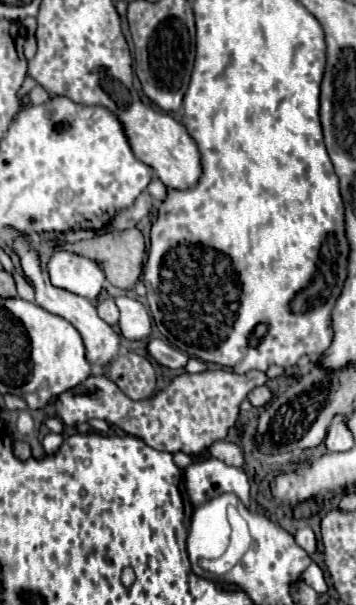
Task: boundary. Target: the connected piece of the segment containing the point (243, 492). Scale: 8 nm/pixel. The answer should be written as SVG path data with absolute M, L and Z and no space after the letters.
M206 458L190 464L184 472L186 492L194 506L200 506L218 494L232 492L244 506L250 504L250 484L240 468L226 466L216 458Z

